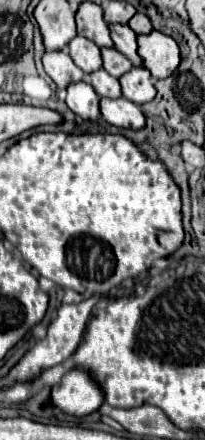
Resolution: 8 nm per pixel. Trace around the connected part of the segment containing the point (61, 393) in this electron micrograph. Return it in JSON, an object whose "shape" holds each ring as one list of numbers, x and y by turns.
{"shape":[[70,369,64,373,62,381,50,391,50,405,62,413,84,417,94,413,104,403,104,393,100,385,80,369]]}

